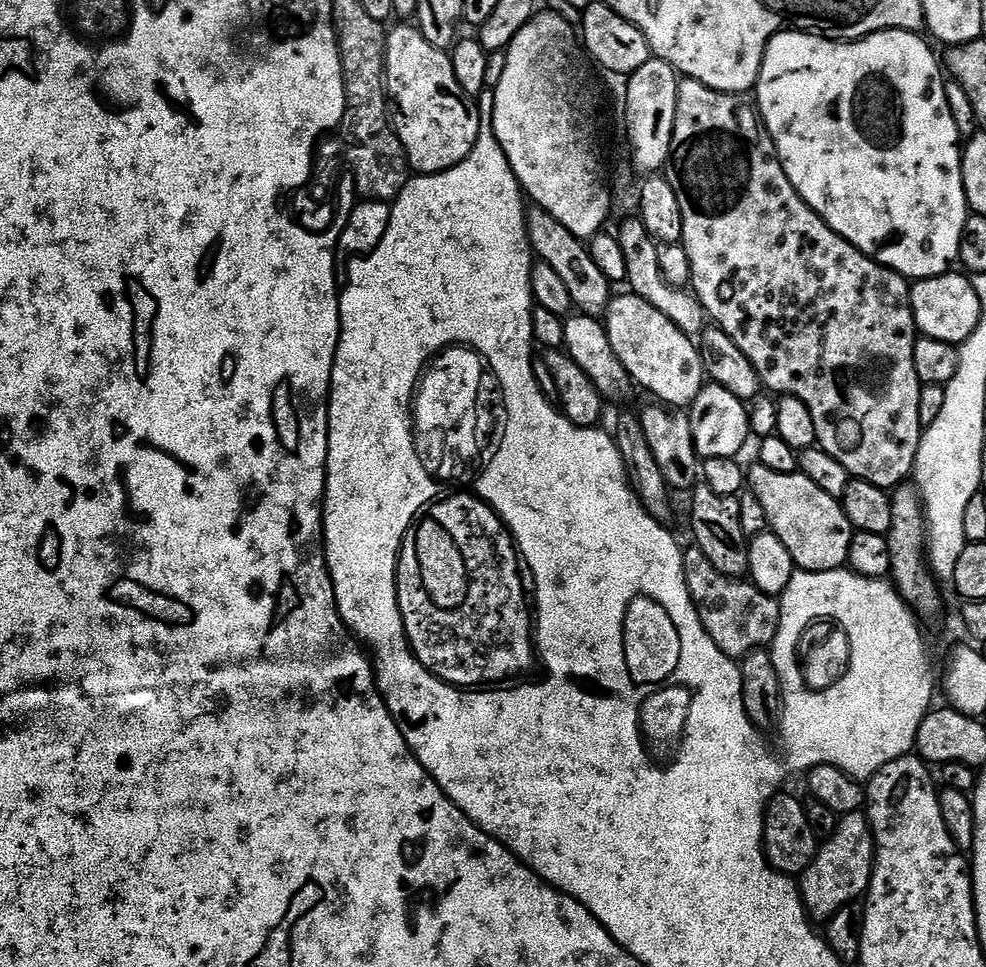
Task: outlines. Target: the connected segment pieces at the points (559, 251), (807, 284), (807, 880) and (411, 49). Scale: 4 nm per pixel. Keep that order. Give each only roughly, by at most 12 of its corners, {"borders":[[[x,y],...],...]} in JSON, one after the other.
{"borders":[[[545,208],[524,217],[531,251],[573,305],[603,317],[614,289],[585,241]],[[678,84],[691,291],[849,477],[922,435],[905,277]],[[863,811],[839,817],[798,880],[827,921],[872,882],[876,840]],[[387,29],[384,87],[413,173],[474,150],[480,112],[451,55]]]}

